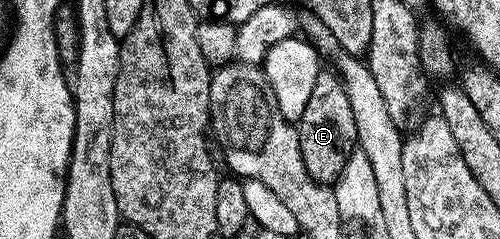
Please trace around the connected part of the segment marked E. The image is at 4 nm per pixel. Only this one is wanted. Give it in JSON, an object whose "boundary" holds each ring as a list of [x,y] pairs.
{"boundary":[[[320,67],[317,82],[309,94],[309,102],[305,105],[305,114],[301,114],[297,127],[305,168],[317,183],[334,185],[359,142],[353,106],[349,104],[343,80],[334,67]]]}

